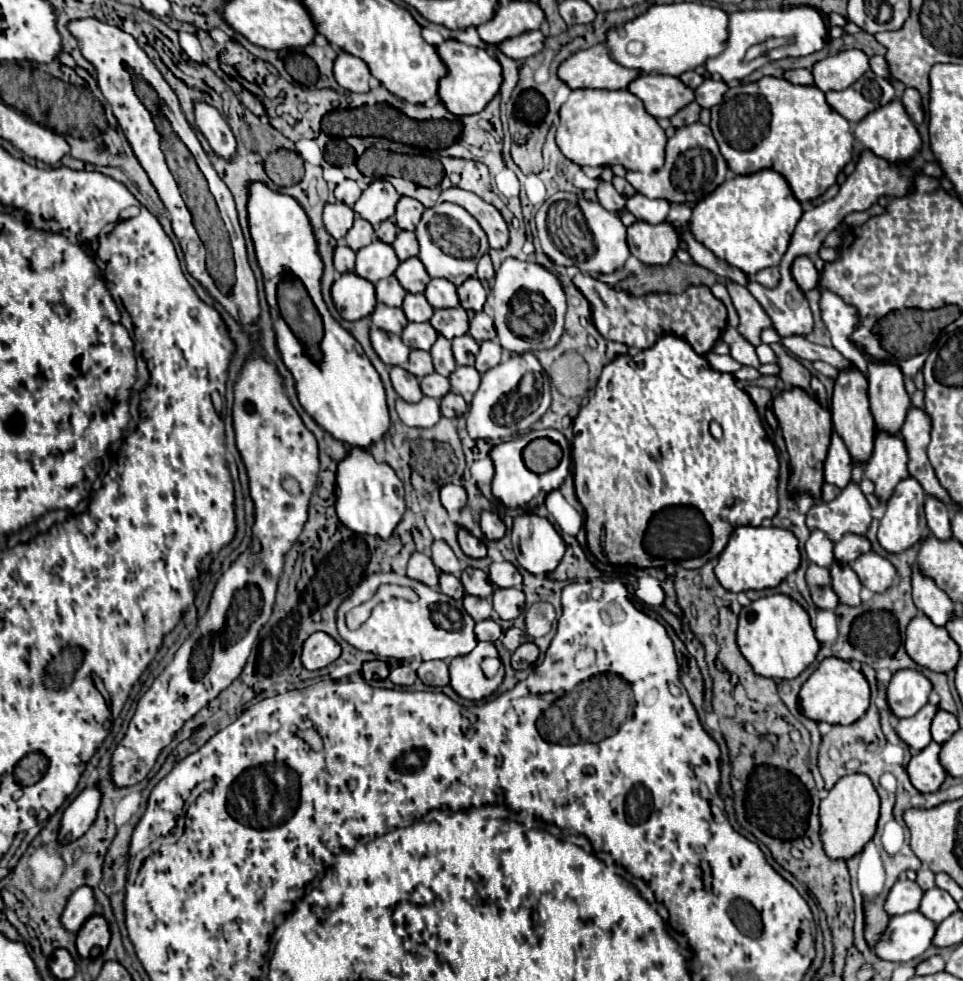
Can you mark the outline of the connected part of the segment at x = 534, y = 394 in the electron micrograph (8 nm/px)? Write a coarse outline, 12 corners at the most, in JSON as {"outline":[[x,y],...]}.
{"outline":[[502,348],[468,409],[472,439],[506,441],[550,407],[532,353]]}

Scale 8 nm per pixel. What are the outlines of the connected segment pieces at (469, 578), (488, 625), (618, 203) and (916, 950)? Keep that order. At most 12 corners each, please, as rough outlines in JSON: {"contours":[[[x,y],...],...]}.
{"contours":[[[466,569],[460,577],[464,591],[490,597],[492,583],[480,569]],[[492,619],[476,623],[478,641],[496,641],[502,629]],[[598,181],[598,201],[604,209],[620,213],[626,199],[612,183]],[[918,911],[894,915],[874,953],[912,961],[932,945],[936,923]]]}

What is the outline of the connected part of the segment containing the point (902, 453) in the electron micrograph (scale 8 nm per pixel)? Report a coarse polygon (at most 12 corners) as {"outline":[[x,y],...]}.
{"outline":[[876,433],[864,475],[886,503],[908,477],[900,435]]}

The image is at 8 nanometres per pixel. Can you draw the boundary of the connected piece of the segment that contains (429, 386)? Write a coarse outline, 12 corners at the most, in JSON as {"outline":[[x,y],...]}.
{"outline":[[432,373],[420,379],[420,389],[432,399],[450,391],[448,377]]}

